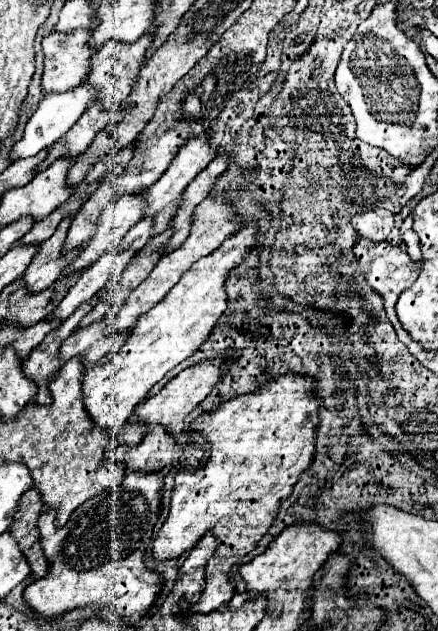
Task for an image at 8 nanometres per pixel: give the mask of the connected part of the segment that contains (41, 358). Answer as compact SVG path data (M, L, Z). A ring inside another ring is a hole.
M92 298L90 302L84 302L82 306L78 306L78 310L74 310L74 314L62 322L58 328L54 328L32 352L30 356L22 362L22 372L26 378L30 378L36 386L38 386L38 392L36 392L36 398L34 402L36 404L50 404L52 398L50 398L50 392L46 390L46 382L58 372L60 368L60 360L58 360L58 350L60 350L60 344L74 332L74 328L78 326L78 322L94 308L96 304L96 298Z

